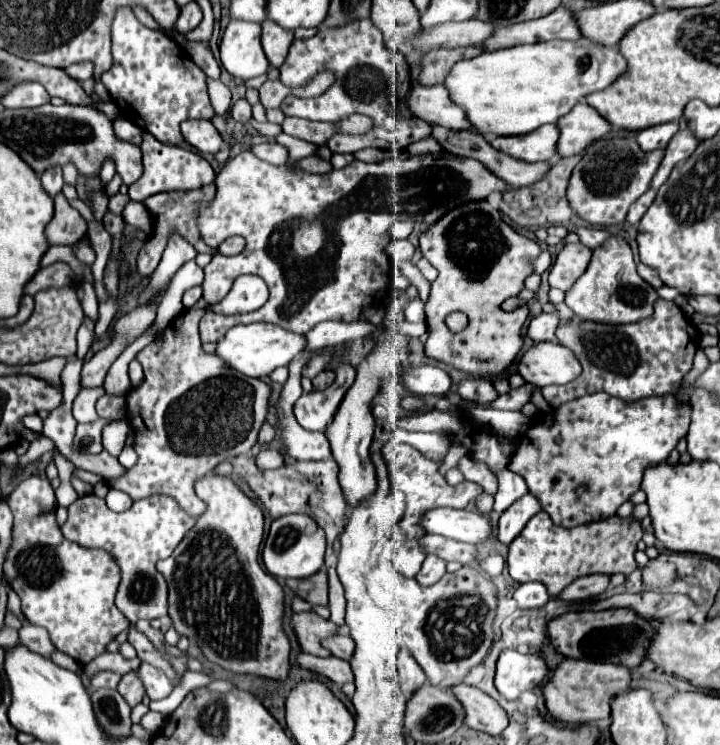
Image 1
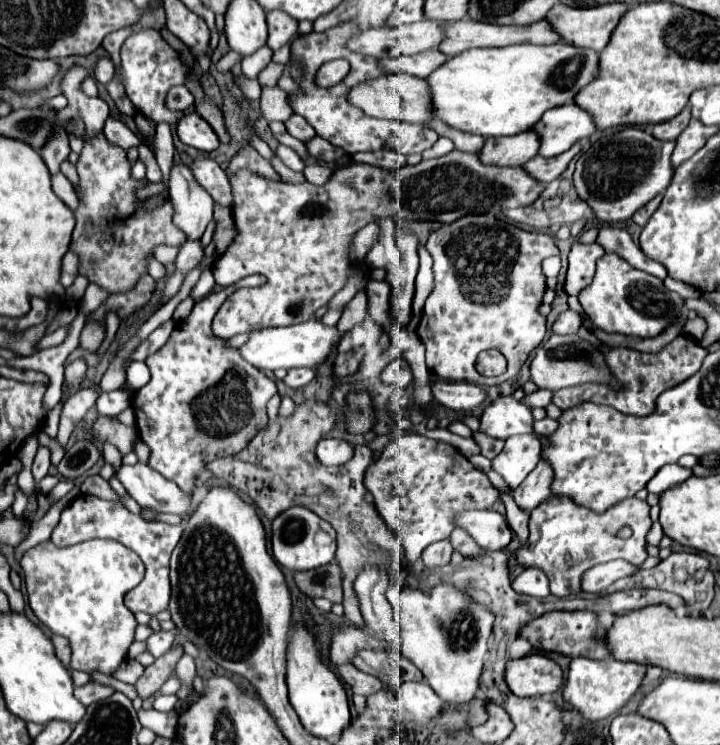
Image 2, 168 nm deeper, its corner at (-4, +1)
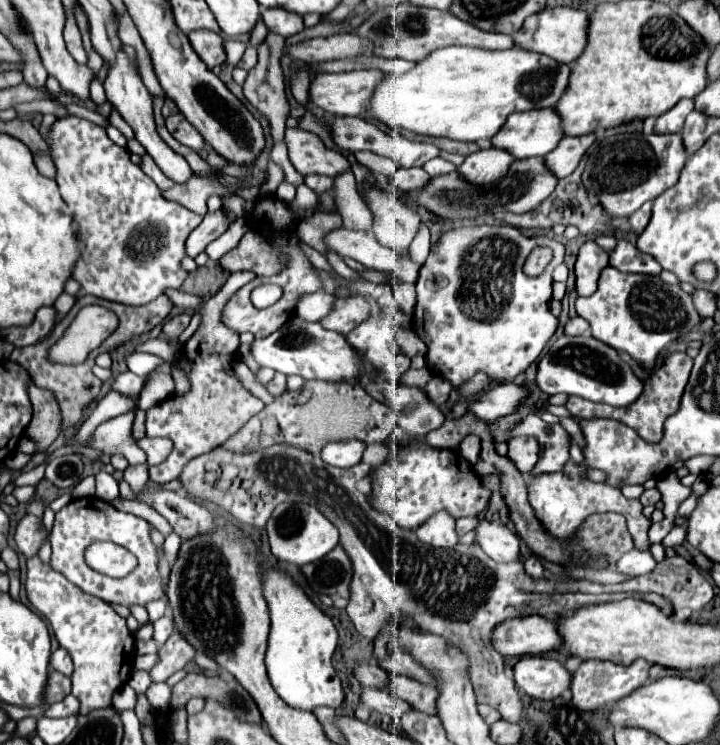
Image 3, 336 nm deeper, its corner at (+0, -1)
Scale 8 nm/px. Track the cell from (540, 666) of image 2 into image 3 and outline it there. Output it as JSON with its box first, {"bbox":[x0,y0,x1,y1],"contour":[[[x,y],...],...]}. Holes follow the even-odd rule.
{"bbox":[513,656,571,700],"contour":[[[525,656],[513,666],[513,670],[517,688],[539,700],[557,698],[571,684],[571,674],[561,662],[541,656]]]}

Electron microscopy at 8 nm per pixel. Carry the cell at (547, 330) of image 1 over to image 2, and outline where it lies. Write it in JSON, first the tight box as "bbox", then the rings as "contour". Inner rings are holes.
{"bbox":[551,310,581,334],"contour":[[[565,310],[557,316],[557,320],[551,326],[553,334],[577,334],[581,326],[581,316],[573,310]]]}

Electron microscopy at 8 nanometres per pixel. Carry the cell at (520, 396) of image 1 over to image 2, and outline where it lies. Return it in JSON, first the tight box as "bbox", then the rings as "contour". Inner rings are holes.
{"bbox":[523,390,553,408],"contour":[[[535,390],[531,394],[525,394],[523,396],[523,404],[529,406],[529,408],[535,408],[535,406],[547,406],[551,402],[551,396],[553,392],[551,390]]]}

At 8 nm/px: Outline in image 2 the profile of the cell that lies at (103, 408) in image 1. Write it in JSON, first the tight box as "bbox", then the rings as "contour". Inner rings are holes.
{"bbox":[97,388,131,416],"contour":[[[125,388],[101,394],[97,400],[97,410],[101,414],[109,414],[109,416],[117,416],[123,410],[127,410],[129,406],[131,406],[131,394]]]}

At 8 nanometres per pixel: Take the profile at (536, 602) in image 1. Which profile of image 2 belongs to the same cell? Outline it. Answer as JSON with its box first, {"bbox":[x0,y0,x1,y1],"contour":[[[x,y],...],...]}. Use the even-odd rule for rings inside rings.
{"bbox":[513,568,549,598],"contour":[[[525,568],[513,580],[513,590],[519,592],[519,594],[535,596],[535,598],[545,598],[545,596],[549,596],[549,582],[547,582],[547,576],[541,570]]]}

